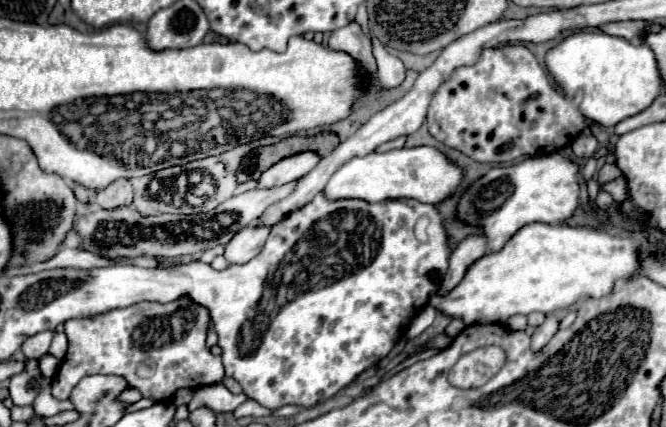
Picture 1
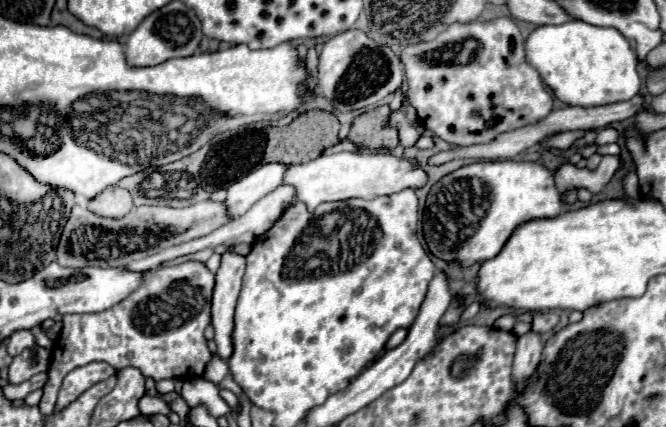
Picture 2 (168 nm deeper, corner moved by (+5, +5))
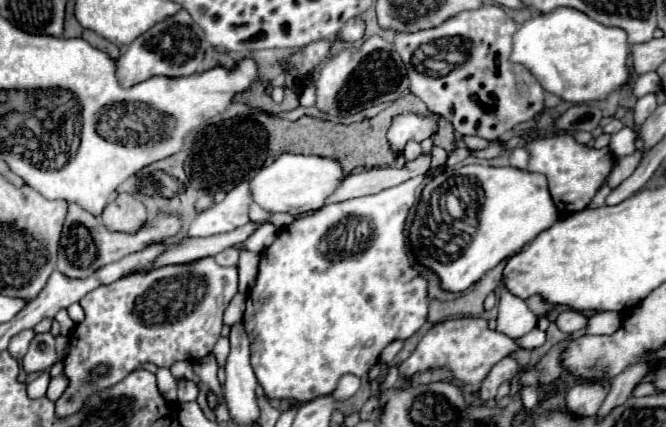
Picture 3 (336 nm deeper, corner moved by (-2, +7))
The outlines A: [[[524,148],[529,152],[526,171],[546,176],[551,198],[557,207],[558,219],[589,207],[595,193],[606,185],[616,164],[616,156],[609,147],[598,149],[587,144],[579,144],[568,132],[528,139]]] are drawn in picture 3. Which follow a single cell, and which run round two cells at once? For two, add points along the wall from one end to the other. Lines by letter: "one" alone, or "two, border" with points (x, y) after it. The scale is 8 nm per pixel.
A: one

